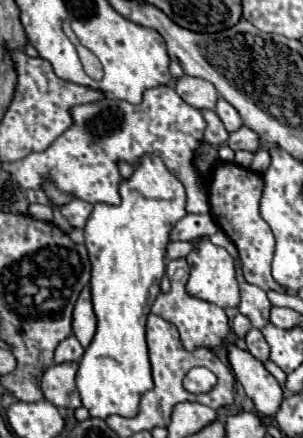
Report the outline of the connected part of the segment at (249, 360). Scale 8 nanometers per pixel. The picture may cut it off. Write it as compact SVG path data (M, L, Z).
M226 344L226 352L236 380L244 386L244 392L252 398L256 410L274 416L282 402L282 388L276 378L248 350L238 348L236 344Z

